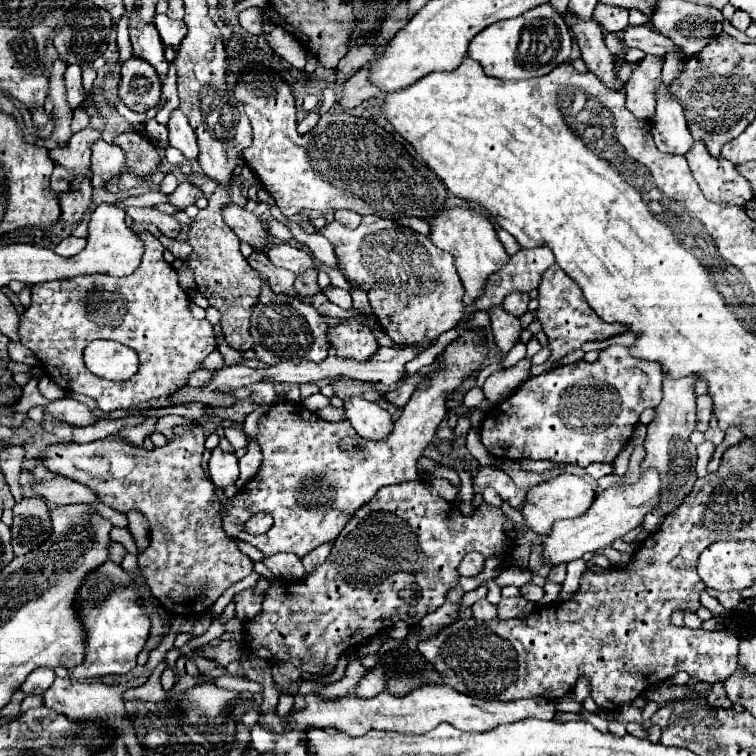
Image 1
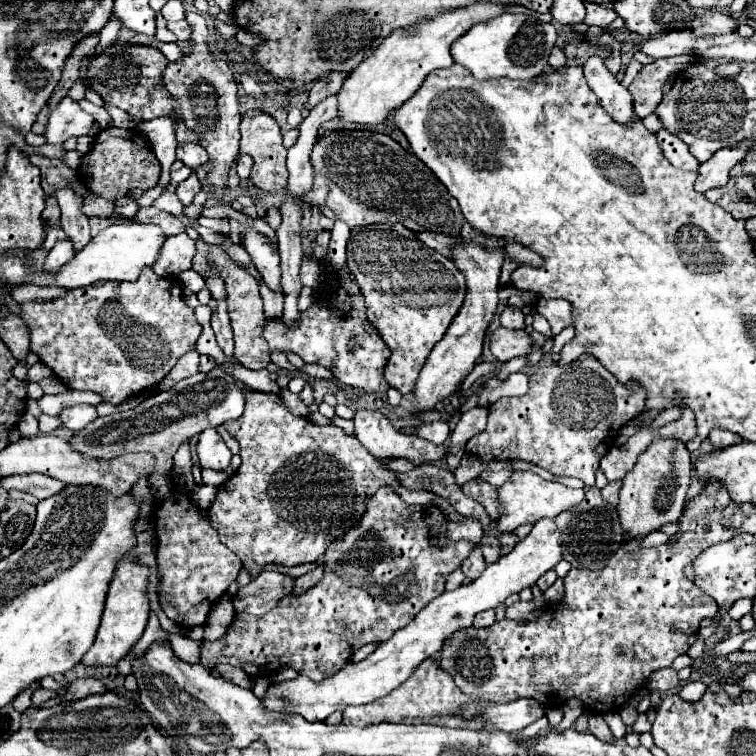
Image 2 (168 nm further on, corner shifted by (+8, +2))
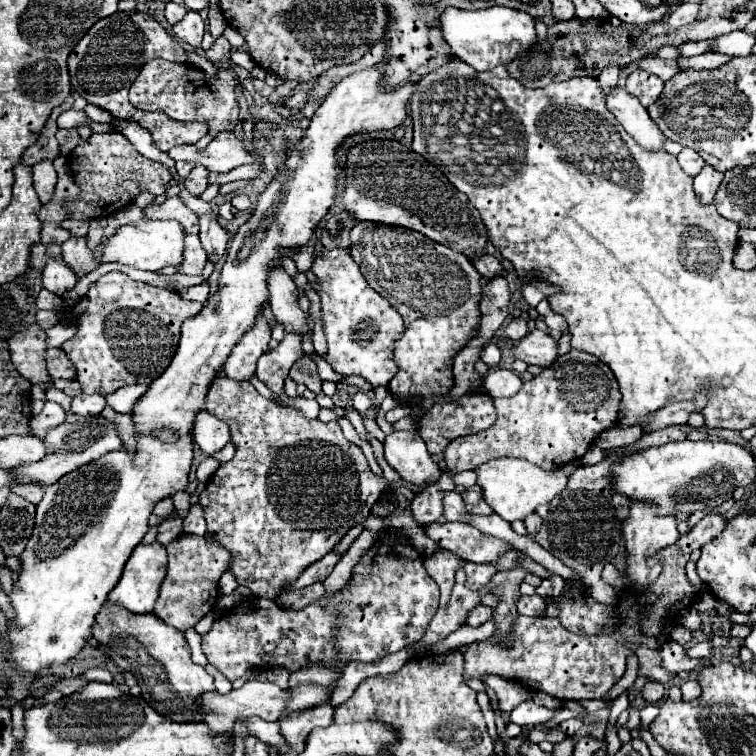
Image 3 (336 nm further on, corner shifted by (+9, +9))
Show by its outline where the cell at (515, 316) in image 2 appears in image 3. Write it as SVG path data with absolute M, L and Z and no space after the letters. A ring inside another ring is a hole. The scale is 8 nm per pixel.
M518 318L518 320L510 320L510 324L504 328L504 336L506 338L502 338L502 340L512 340L512 342L516 342L516 340L522 340L522 336L526 336L530 330L528 330L528 324L522 320L522 318Z

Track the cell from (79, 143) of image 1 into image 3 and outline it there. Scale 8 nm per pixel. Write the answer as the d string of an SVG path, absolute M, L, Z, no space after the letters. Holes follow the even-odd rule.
M70 238L62 244L62 258L64 262L76 272L76 278L82 278L96 270L94 264L94 250L88 248L86 238Z

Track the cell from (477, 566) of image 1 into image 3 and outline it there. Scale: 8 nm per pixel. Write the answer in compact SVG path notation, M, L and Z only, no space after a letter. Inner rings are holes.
M464 562L466 570L466 586L468 588L482 588L482 584L488 584L490 578L496 574L496 568L490 564L474 564L474 562Z

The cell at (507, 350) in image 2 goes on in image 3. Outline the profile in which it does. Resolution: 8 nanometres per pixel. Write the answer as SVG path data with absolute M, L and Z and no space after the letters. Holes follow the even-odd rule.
M532 330L520 342L514 342L514 352L526 364L536 364L540 368L550 368L554 358L558 358L558 342L546 332Z

